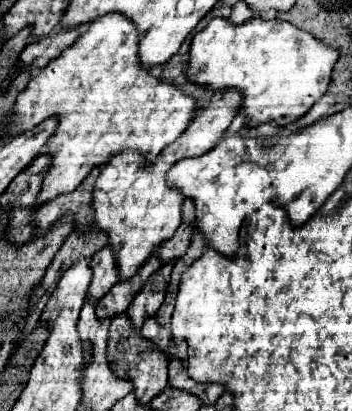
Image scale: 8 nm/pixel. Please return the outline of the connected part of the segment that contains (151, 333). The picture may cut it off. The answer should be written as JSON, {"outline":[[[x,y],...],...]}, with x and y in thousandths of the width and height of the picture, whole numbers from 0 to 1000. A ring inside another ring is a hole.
{"outline":[[[429,771],[429,776],[418,776],[418,786],[401,800],[401,820],[418,825],[418,830],[446,830],[457,805],[463,805],[463,796],[440,781],[440,771]]]}

